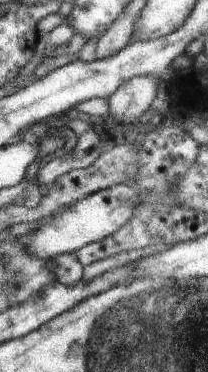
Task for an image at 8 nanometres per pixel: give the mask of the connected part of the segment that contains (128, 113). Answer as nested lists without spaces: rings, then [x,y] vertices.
[[[150,75],[132,77],[108,97],[109,115],[129,127],[151,107],[156,91],[157,84]]]

